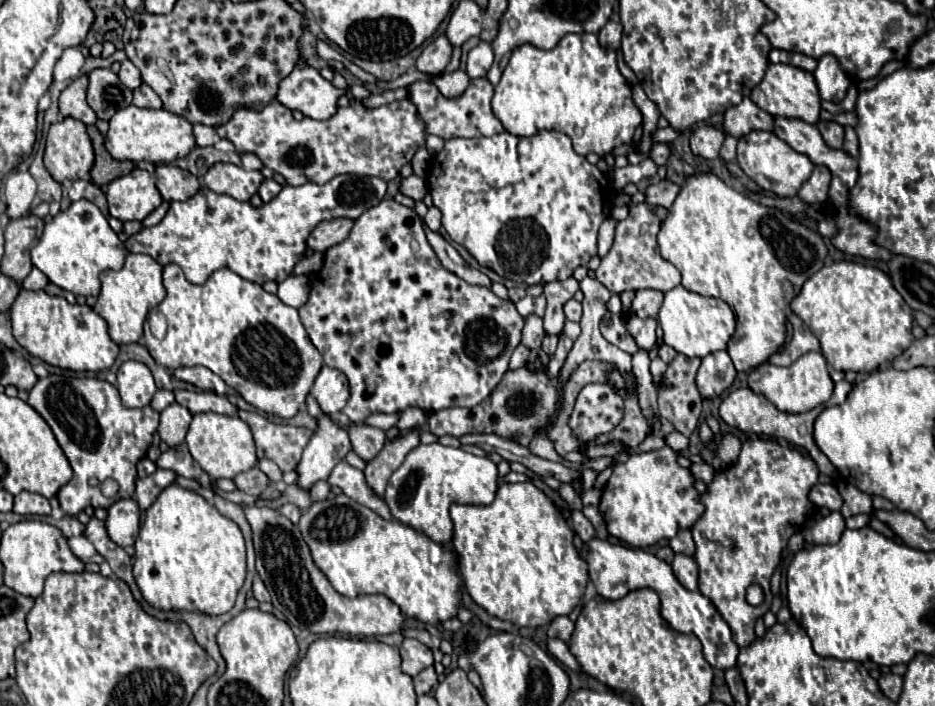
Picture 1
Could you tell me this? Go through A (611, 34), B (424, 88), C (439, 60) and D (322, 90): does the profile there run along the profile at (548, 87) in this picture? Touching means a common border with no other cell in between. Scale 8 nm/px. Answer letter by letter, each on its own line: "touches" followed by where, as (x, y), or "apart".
A: touches (602, 45)
B: touches (493, 111)
C: apart
D: apart

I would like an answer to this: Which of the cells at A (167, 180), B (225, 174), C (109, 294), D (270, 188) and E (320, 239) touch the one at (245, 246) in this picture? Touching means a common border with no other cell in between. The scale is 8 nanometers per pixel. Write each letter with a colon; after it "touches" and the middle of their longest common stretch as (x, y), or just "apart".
A: touches (186, 199)
B: touches (224, 193)
C: touches (147, 255)
D: touches (274, 197)
E: touches (324, 221)

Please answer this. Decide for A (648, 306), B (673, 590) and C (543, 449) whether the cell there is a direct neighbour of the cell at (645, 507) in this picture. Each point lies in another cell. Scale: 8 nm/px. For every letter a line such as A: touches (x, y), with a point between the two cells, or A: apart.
A: apart
B: touches (637, 547)
C: apart

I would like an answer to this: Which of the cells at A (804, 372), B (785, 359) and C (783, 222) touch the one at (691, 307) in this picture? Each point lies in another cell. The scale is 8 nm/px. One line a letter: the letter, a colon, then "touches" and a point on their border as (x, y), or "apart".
A: apart
B: apart
C: touches (723, 301)

